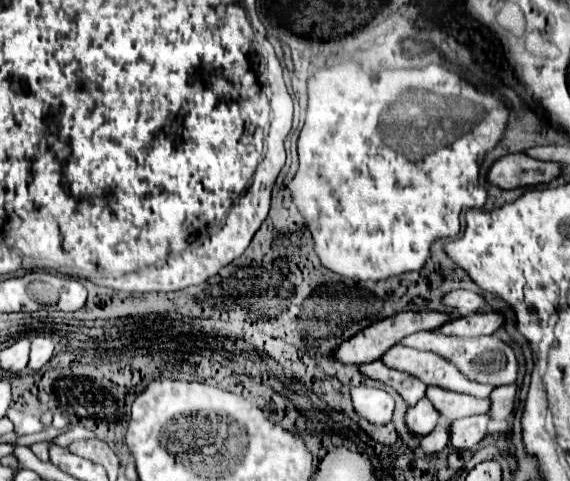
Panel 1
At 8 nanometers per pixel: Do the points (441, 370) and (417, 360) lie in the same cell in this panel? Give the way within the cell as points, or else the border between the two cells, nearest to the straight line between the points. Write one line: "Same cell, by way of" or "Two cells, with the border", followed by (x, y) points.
Same cell, by way of (430, 362)

